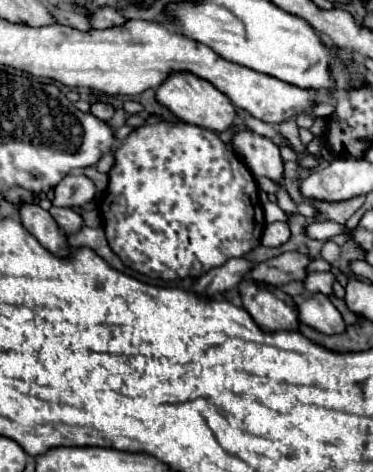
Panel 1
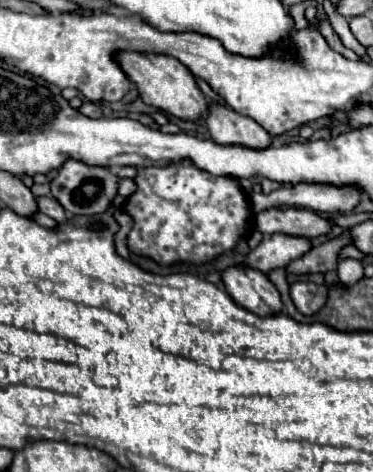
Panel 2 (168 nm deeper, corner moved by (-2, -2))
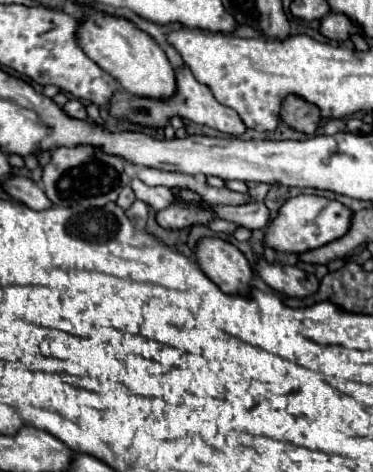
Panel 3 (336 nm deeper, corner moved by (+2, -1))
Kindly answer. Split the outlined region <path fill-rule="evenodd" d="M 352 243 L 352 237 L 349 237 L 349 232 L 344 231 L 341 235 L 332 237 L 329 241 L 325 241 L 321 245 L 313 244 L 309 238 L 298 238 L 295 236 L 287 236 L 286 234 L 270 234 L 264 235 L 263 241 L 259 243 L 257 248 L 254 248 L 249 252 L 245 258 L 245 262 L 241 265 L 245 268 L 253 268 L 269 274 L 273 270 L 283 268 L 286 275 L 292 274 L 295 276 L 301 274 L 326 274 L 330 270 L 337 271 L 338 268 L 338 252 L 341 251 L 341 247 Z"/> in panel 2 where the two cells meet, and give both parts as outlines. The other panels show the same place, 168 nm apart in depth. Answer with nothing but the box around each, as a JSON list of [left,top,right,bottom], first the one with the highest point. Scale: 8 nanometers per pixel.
[[285,231,352,276],[241,233,313,275]]

